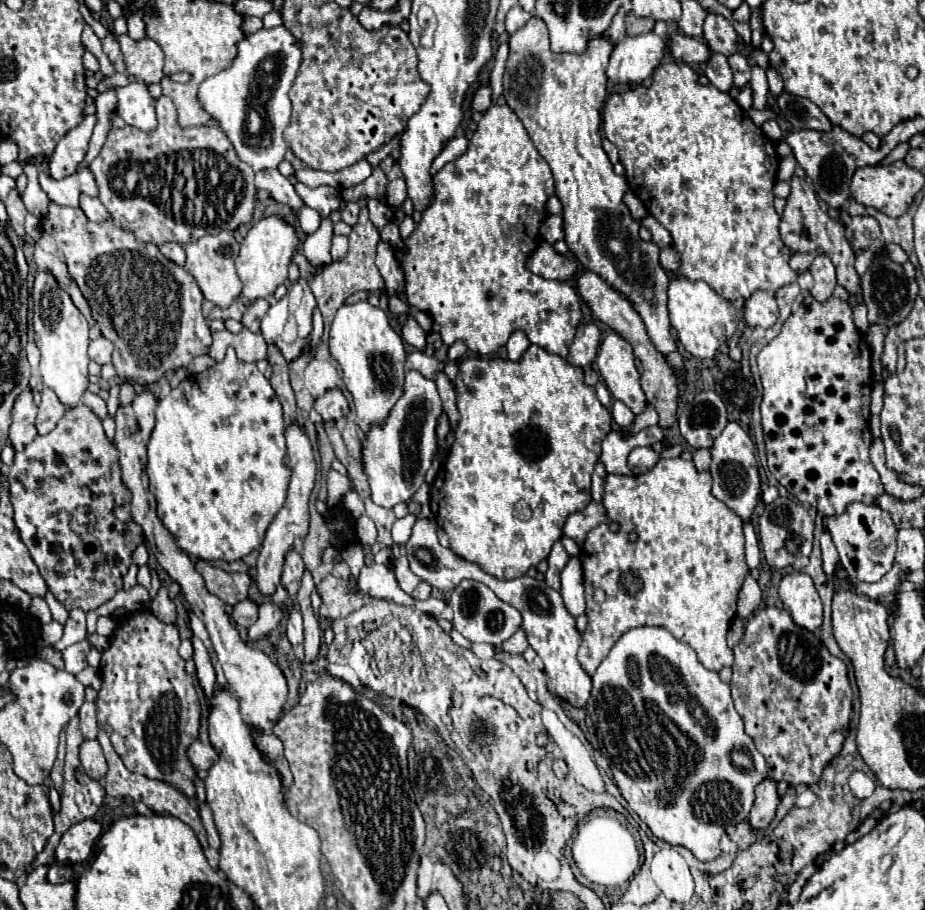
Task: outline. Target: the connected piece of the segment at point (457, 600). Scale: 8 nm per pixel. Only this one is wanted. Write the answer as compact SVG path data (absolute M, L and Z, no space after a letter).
M461 581L453 591L449 605L453 609L453 627L467 637L471 643L489 643L489 645L501 645L505 639L509 639L519 627L521 627L521 613L503 603L487 585L479 581Z

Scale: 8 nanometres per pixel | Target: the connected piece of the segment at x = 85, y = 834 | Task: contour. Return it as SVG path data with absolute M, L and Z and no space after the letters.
M95 819L81 821L81 823L73 825L61 837L61 843L55 849L55 863L57 865L83 863L89 857L99 835L101 835L101 825Z

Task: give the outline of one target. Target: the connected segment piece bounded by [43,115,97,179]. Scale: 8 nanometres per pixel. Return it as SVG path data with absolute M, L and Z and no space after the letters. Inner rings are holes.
M87 115L83 119L83 123L75 129L71 129L55 147L55 153L51 157L51 163L43 165L47 173L51 173L51 177L67 177L69 173L75 173L77 167L81 165L81 161L85 159L87 147L89 147L89 139L93 133L93 127L97 123L95 115Z

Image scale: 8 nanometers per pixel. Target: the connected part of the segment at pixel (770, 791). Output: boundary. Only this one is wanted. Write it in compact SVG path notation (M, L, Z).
M765 779L761 785L757 785L757 799L749 813L749 827L753 831L767 829L775 817L777 805L779 805L777 785L773 779Z

